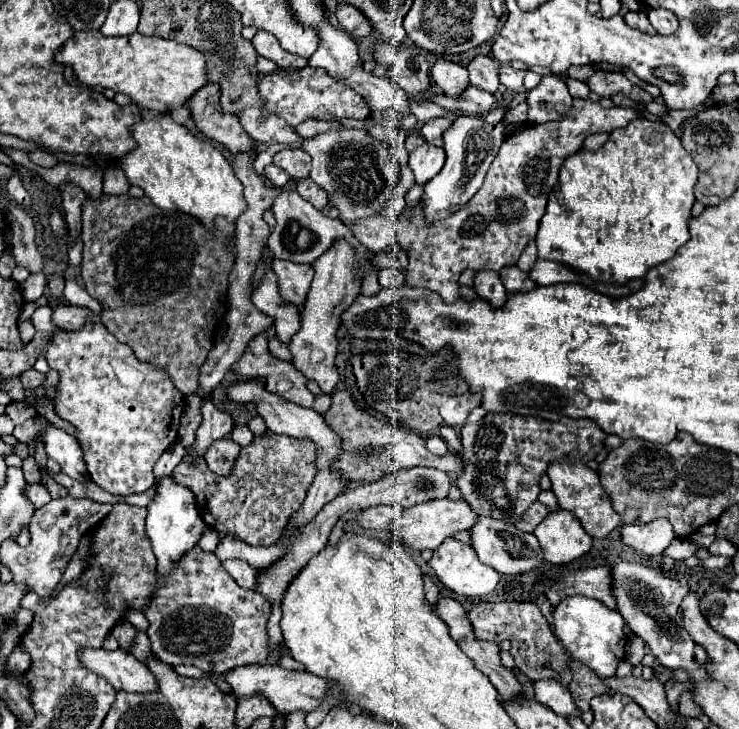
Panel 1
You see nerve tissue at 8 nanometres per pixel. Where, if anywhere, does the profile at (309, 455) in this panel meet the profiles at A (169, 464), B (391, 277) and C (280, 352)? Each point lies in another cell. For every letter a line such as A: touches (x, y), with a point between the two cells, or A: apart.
A: touches (176, 466)
B: apart
C: apart

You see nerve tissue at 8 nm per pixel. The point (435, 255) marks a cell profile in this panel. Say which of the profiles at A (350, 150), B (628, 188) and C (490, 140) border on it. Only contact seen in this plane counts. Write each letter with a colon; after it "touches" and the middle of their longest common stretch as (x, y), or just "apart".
A: touches (367, 216)
B: touches (553, 189)
C: touches (472, 195)

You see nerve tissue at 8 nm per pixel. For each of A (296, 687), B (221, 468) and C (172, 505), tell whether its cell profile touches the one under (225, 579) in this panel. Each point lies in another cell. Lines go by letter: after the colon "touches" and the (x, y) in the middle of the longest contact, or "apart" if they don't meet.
A: touches (247, 664)
B: apart
C: touches (177, 566)

